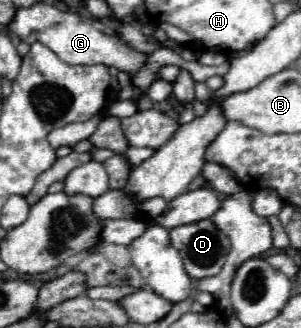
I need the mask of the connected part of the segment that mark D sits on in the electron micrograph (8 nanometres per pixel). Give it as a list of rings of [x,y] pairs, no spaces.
[[[198,220],[170,230],[172,246],[182,254],[190,278],[200,280],[214,276],[226,262],[230,240],[212,220]]]

